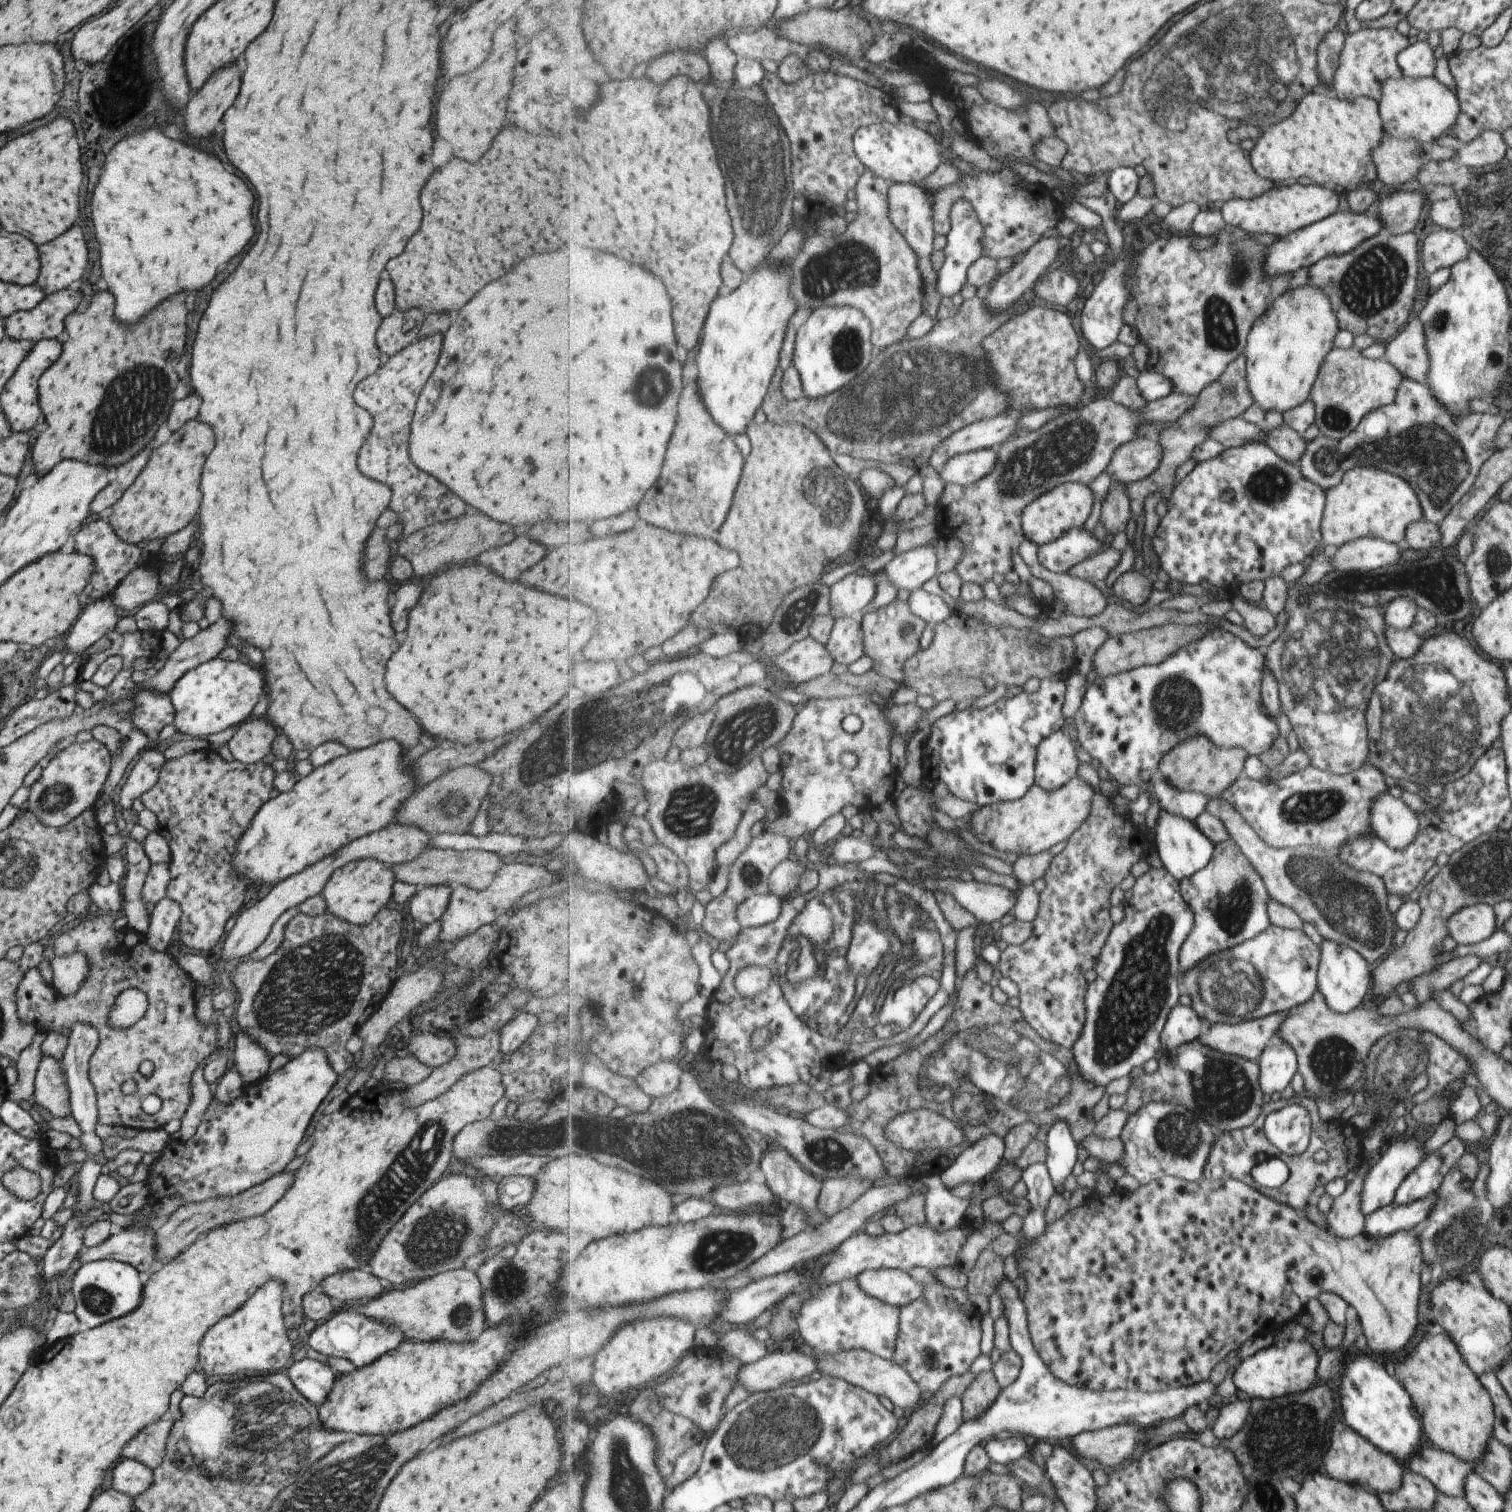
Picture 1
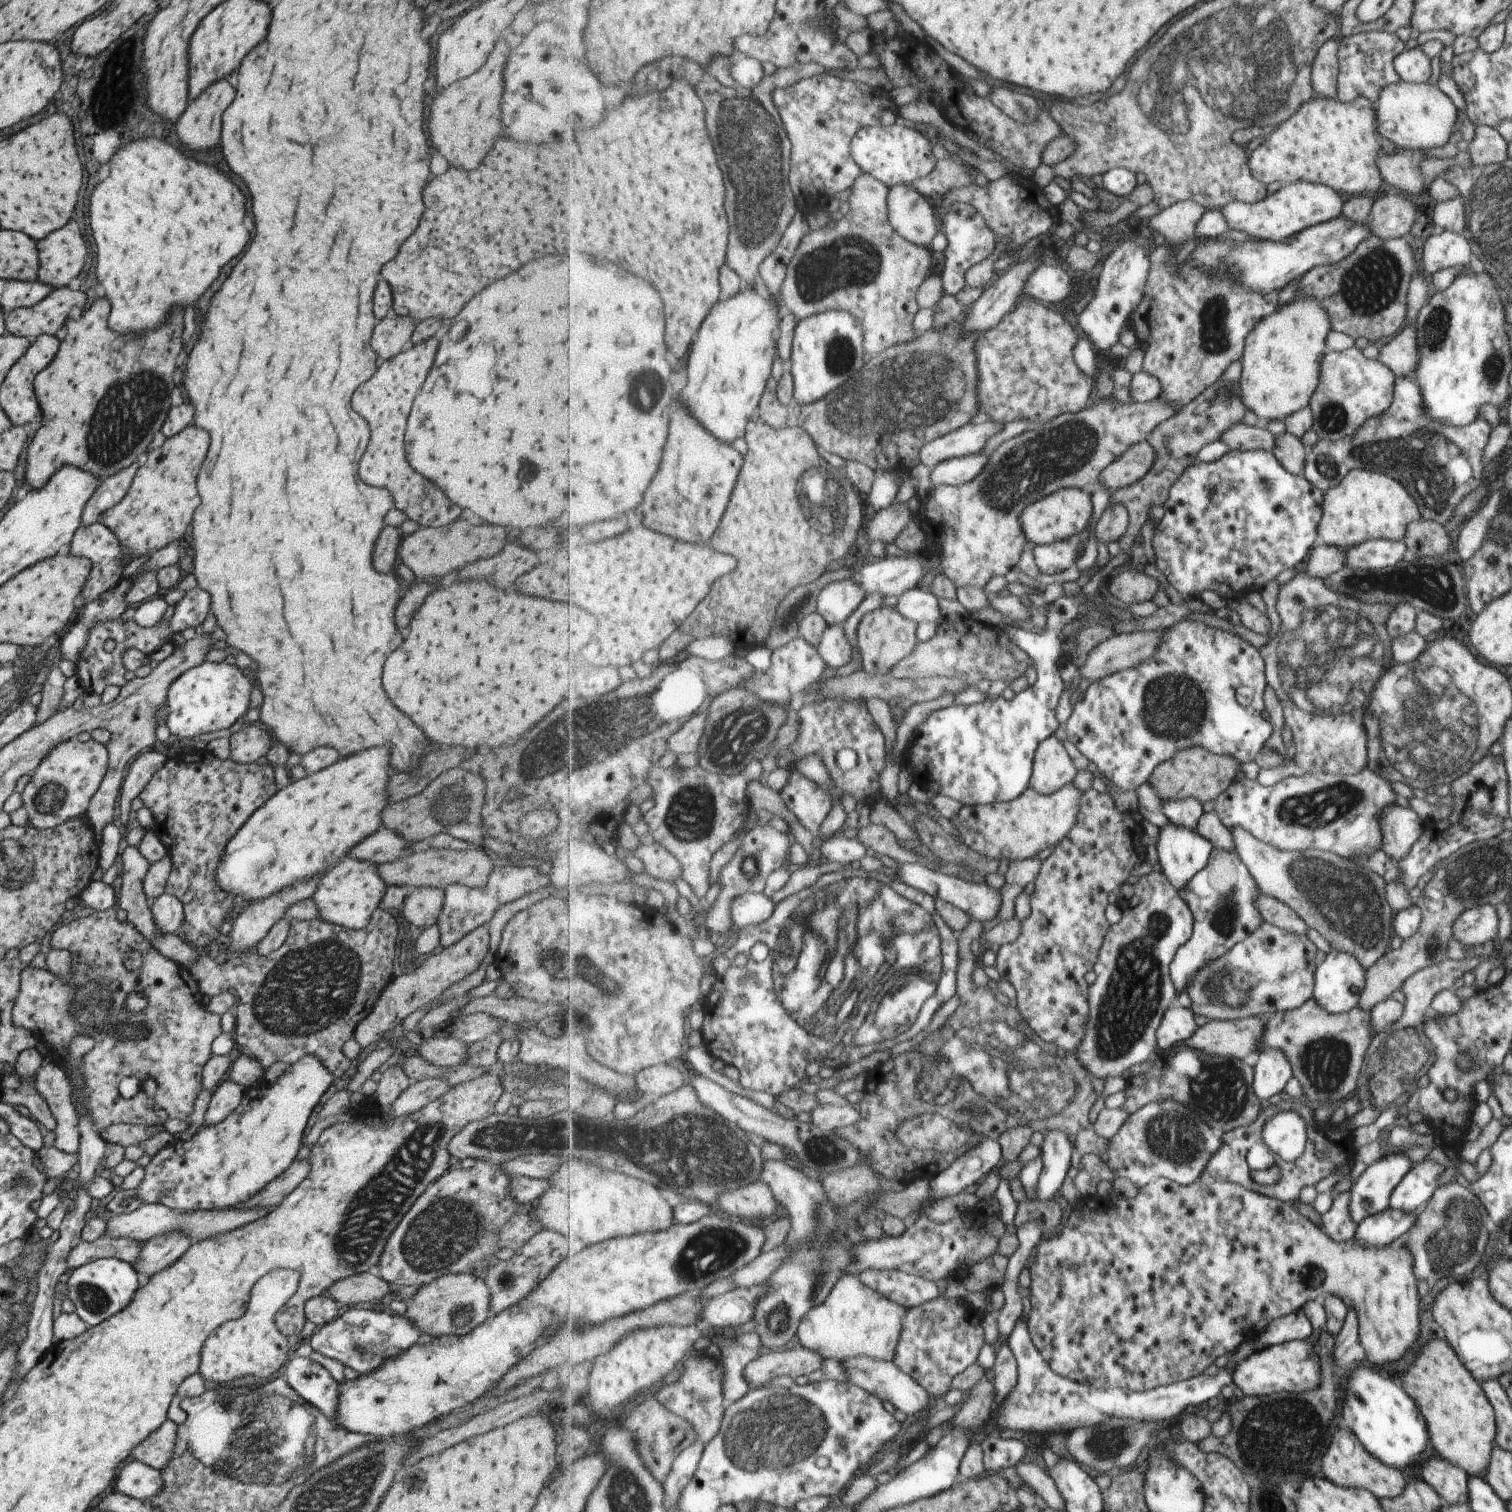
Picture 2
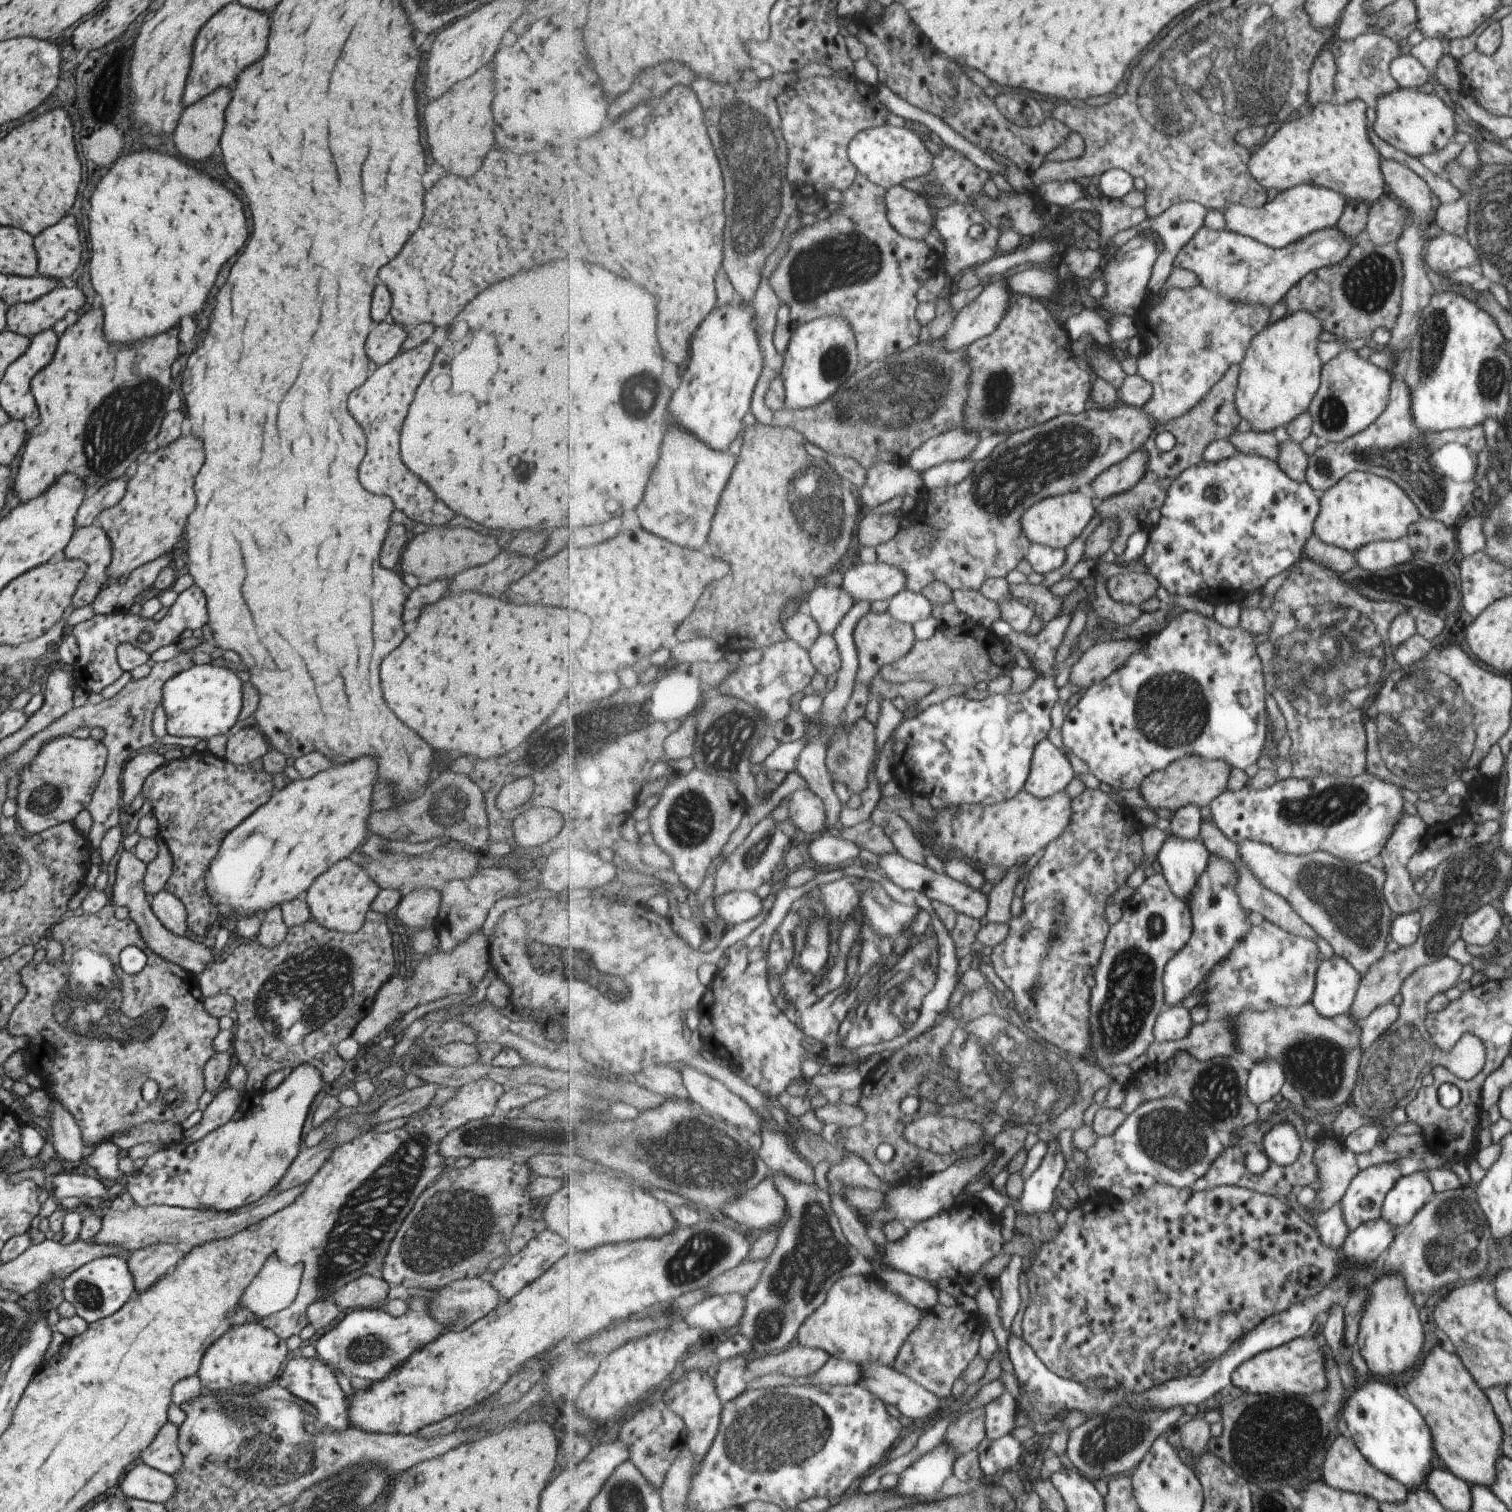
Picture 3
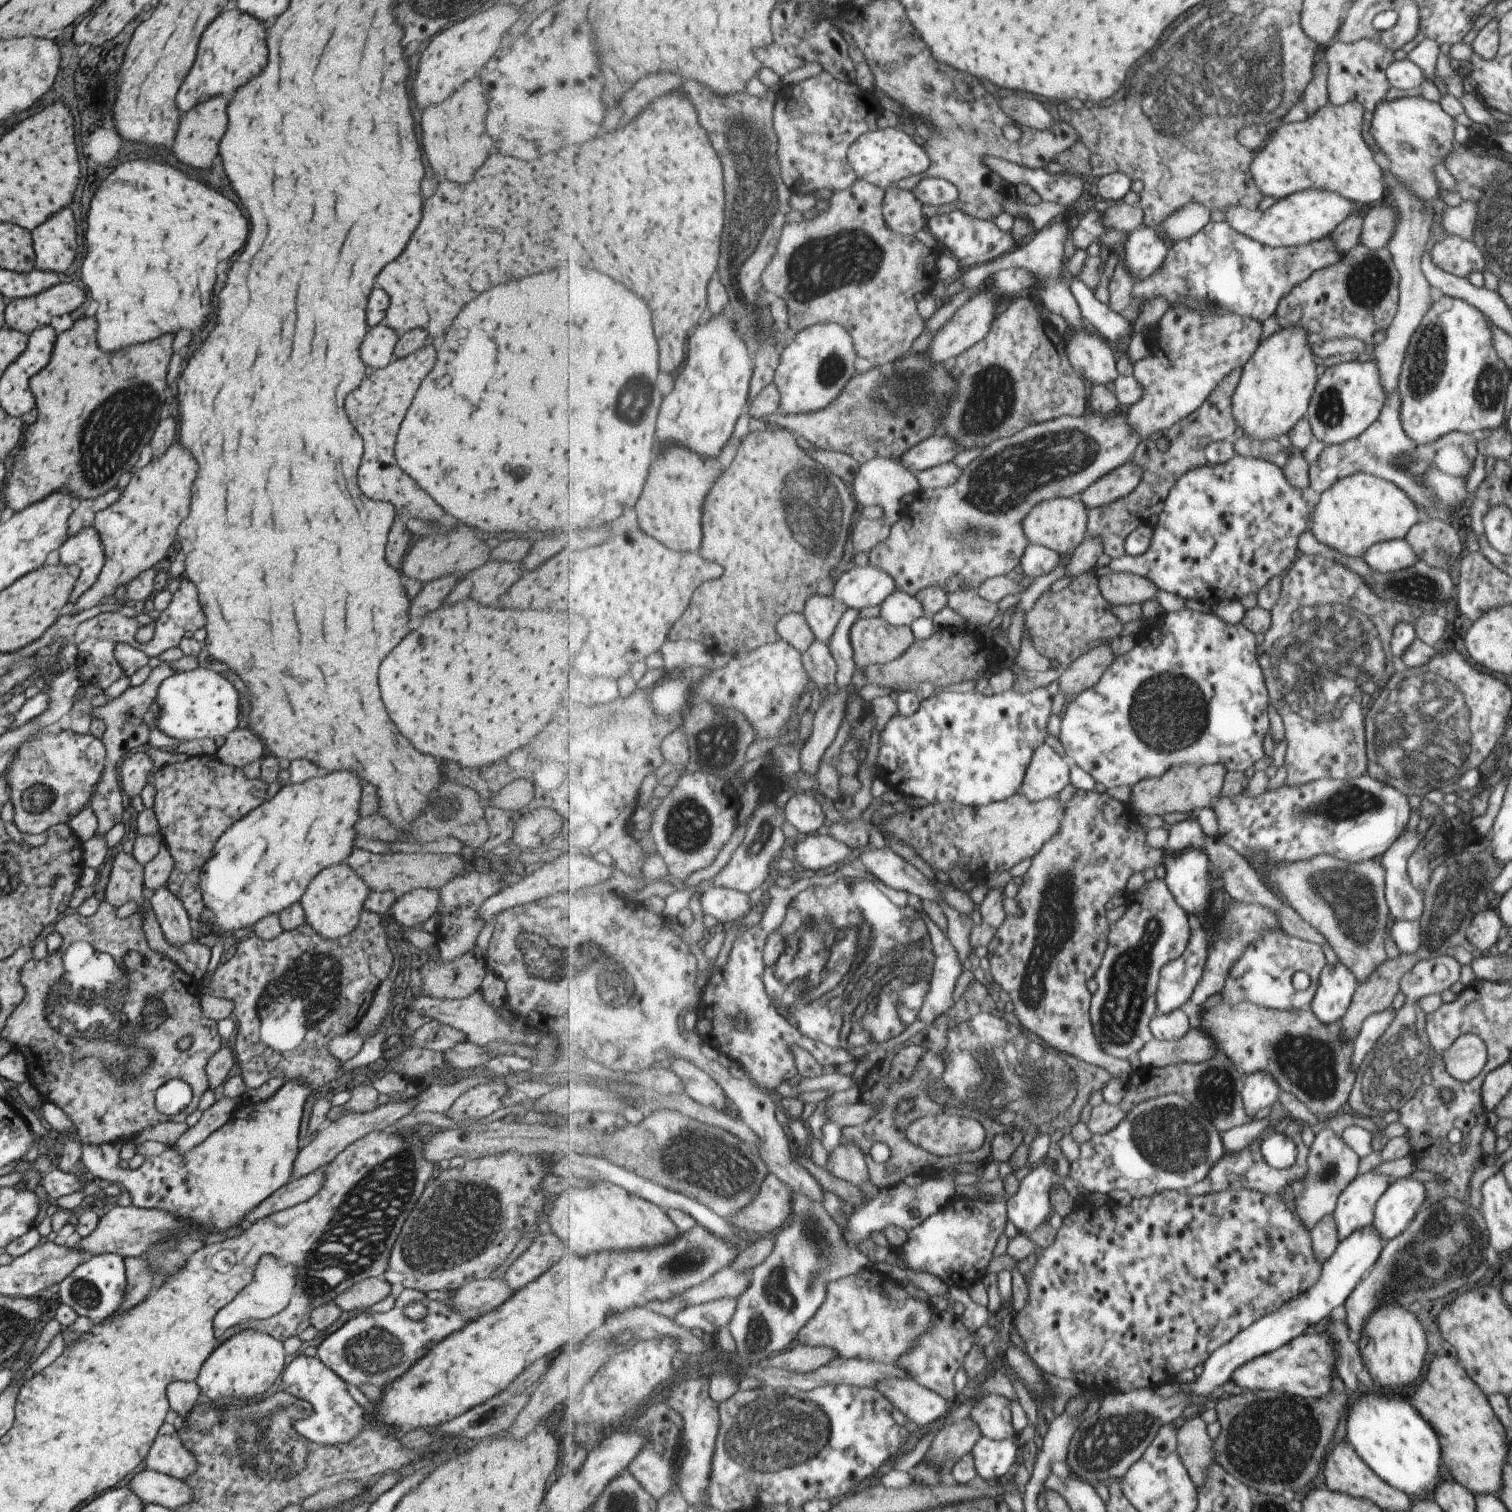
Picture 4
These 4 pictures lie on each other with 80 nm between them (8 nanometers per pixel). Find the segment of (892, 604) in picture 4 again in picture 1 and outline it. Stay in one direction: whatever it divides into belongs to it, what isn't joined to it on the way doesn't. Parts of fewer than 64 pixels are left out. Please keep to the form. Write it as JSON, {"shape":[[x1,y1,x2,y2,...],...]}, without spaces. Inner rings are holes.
{"shape":[[922,589,913,591,908,601,911,612,931,626,951,620,958,615,958,612,954,611,941,596,929,594]]}

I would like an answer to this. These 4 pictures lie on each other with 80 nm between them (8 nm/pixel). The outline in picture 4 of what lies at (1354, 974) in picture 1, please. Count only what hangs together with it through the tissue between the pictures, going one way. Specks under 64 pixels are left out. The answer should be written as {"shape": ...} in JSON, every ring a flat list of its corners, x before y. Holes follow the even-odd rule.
{"shape":[[1325,964,1325,972,1318,980,1321,988,1316,988,1317,1000,1309,1008,1322,1023,1337,1022,1345,1014,1358,983,1344,964]]}

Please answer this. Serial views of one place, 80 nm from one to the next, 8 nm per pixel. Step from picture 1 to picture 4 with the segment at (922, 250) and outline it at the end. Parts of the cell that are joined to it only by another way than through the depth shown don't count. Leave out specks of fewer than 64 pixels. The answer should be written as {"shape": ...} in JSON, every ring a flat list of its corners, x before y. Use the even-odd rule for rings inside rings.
{"shape":[[891,186,884,196,884,217,888,225,904,235,913,235,929,226,923,216,923,203,913,191]]}

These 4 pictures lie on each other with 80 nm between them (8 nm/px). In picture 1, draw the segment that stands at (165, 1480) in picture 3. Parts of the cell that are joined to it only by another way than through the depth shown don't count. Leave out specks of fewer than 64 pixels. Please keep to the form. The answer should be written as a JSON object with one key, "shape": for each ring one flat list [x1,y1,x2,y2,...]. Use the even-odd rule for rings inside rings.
{"shape":[[119,1460,111,1468,111,1486,120,1494,135,1498,143,1494,153,1480,153,1472,135,1460]]}

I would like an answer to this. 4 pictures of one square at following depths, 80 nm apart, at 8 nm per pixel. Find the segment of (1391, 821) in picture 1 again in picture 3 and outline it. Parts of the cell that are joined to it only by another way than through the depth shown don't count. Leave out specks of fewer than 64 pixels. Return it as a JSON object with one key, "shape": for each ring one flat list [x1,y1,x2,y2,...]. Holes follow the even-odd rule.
{"shape":[[1405,813,1380,852,1381,862,1385,868,1383,895,1395,916,1418,910,1420,895,1413,891,1413,882,1408,875,1407,864,1412,854,1421,846,1427,834,1427,828,1428,826,1423,823,1419,815]]}

